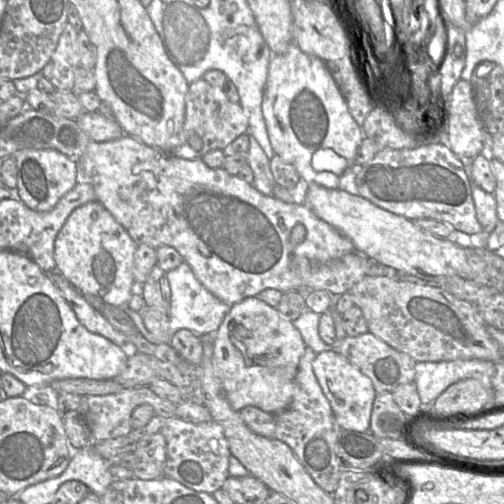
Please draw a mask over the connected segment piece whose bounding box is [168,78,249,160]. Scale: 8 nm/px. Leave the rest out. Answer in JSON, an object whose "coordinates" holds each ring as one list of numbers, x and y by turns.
{"coordinates":[[203,78,189,84,185,96,184,142,173,148,169,154,178,158,201,159,212,150,223,150,237,137,248,133,249,121,239,103,232,103,223,88,215,87]]}

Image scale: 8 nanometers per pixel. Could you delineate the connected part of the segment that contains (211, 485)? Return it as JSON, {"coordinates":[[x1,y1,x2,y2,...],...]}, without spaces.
{"coordinates":[[178,417,164,420,160,431,166,440,164,475,187,488,213,494,219,490,227,477,230,450,223,428,215,421,194,424]]}

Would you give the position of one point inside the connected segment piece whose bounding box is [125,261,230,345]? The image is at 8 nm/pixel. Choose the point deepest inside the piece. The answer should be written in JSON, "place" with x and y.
{"place":[192,307]}

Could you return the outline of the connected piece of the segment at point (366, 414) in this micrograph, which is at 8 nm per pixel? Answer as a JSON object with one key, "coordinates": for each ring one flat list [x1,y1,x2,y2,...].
{"coordinates":[[333,350,318,353,312,367,340,428,360,433,369,431,372,405,376,397,371,380,346,358]]}

